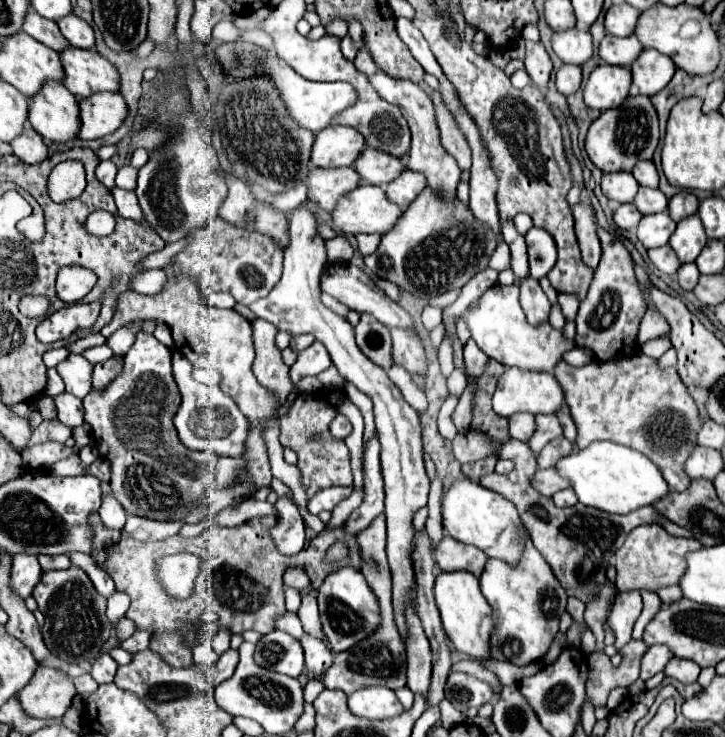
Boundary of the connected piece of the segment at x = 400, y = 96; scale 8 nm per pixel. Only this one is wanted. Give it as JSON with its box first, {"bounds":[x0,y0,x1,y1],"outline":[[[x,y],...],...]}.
{"bounds":[355,48,461,202],"outline":[[[363,48],[357,58],[355,58],[355,68],[365,74],[371,82],[371,86],[375,88],[375,92],[391,102],[391,104],[397,104],[405,116],[405,120],[409,122],[409,128],[411,128],[411,152],[409,152],[409,170],[417,170],[421,172],[425,178],[427,178],[427,188],[433,188],[433,190],[439,190],[441,198],[447,200],[447,202],[453,202],[455,198],[455,188],[457,188],[457,182],[461,178],[461,170],[455,162],[453,156],[449,156],[443,146],[439,144],[439,130],[437,130],[437,124],[435,124],[435,114],[433,114],[433,104],[429,100],[429,96],[413,82],[409,80],[395,80],[391,76],[387,76],[383,70],[379,70],[375,66],[375,62],[371,60],[369,52]]]}

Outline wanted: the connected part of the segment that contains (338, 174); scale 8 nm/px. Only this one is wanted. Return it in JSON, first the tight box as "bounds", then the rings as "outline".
{"bounds":[307,168,359,212],"outline":[[[311,168],[307,178],[307,200],[327,212],[333,210],[337,198],[359,186],[357,172],[349,168]]]}

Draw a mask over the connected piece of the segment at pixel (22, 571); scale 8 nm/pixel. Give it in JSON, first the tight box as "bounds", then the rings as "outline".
{"bounds":[11,554,43,600],"outline":[[[17,554],[17,558],[13,558],[13,566],[11,566],[11,588],[13,592],[25,600],[31,596],[31,590],[35,588],[35,584],[39,582],[43,570],[37,562],[37,556],[29,556],[29,554]]]}

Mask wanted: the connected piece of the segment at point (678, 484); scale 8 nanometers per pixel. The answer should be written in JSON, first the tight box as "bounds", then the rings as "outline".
{"bounds":[553,354,701,492],"outline":[[[645,354],[611,362],[589,362],[581,368],[559,362],[553,376],[565,392],[565,402],[577,424],[575,446],[581,450],[595,440],[625,444],[649,456],[661,470],[671,490],[683,492],[691,480],[683,474],[683,462],[693,450],[701,418],[675,368],[659,370],[655,360]]]}

